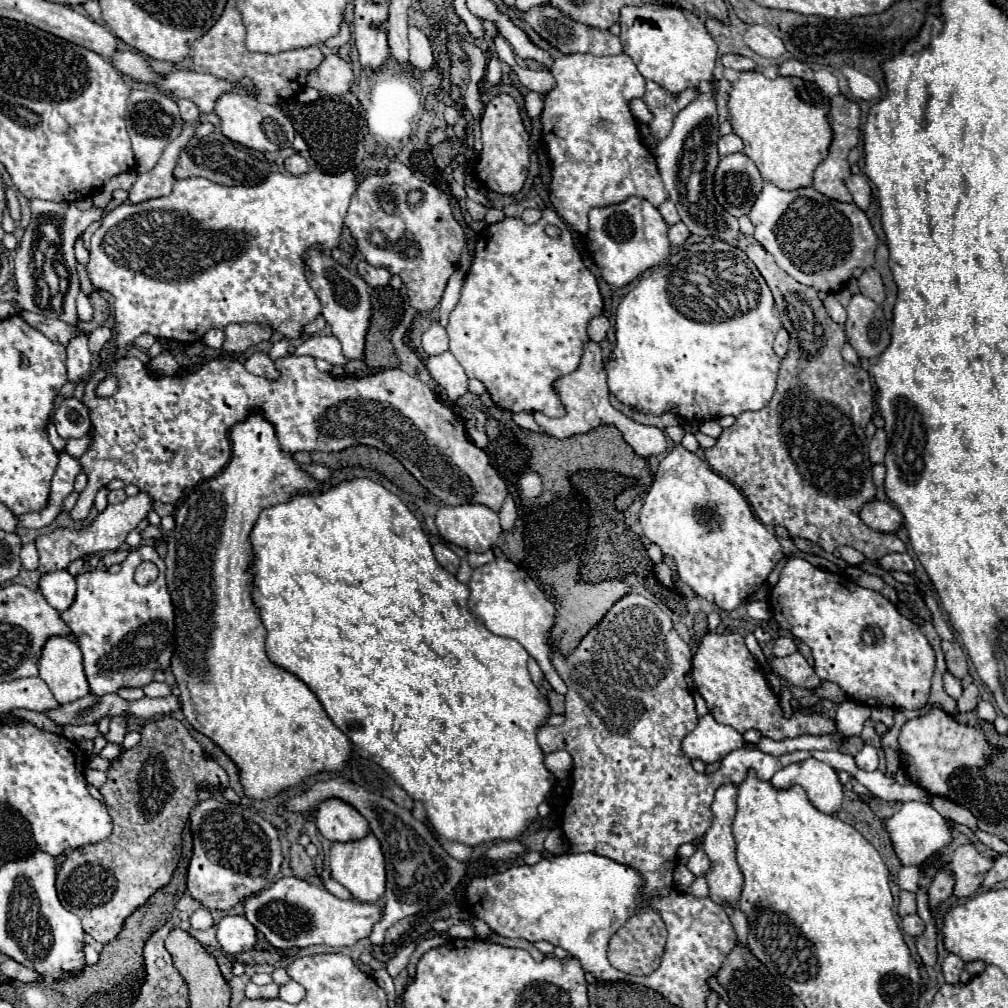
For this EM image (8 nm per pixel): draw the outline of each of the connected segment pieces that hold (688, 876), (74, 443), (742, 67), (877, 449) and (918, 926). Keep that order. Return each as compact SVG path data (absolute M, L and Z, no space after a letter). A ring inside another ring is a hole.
M680 863L680 865L676 867L676 871L674 871L674 883L676 883L678 889L684 889L684 891L686 891L686 889L692 885L694 879L696 879L696 875L694 875L692 871L688 871L686 865Z
M90 429L90 433L84 435L84 437L80 437L80 439L70 439L64 451L72 453L72 457L82 457L88 451L88 447L90 447L92 437L94 437L94 429Z
M722 55L722 65L724 67L732 67L736 71L752 71L756 67L756 63L748 57L742 57L742 55Z
M878 429L876 435L870 439L870 461L884 463L884 455L886 455L886 433L884 429Z
M914 913L914 915L906 915L906 917L902 919L902 929L904 929L908 935L918 937L918 935L924 933L924 921L922 921L916 913Z

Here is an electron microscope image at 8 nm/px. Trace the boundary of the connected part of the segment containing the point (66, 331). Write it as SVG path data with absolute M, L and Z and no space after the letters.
M22 311L22 317L38 331L42 331L50 341L54 343L62 343L62 345L68 345L68 341L78 333L78 329L74 325L68 325L60 319L48 319L48 317L42 317L38 313L30 313L30 311Z

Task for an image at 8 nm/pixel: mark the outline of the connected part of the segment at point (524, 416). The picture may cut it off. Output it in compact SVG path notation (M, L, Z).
M516 413L514 415L514 423L520 425L522 429L530 429L530 431L538 431L540 429L536 425L536 421L532 421L532 413Z

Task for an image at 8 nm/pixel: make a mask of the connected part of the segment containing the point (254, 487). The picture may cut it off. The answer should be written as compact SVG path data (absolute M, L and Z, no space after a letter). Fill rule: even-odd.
M252 411L248 413L248 417L240 423L236 423L230 429L230 441L232 441L232 459L230 463L224 467L224 471L212 479L206 479L204 483L200 483L186 499L184 503L178 507L176 511L176 529L168 535L168 557L166 557L166 581L168 581L168 589L174 601L174 611L176 611L176 649L172 655L172 673L178 681L180 687L180 701L182 701L182 713L184 717L192 723L192 727L204 735L208 735L214 743L218 743L224 753L240 767L240 779L242 785L246 789L246 795L250 799L266 799L266 797L274 797L278 791L286 789L286 787L294 787L298 783L302 783L302 779L318 773L318 771L338 771L344 767L344 763L350 757L352 751L352 743L350 739L330 721L328 713L324 711L322 703L318 701L318 697L308 689L308 685L298 679L296 675L292 675L290 671L274 665L266 651L264 651L264 639L266 639L266 629L262 625L260 619L260 611L254 605L252 599L252 573L248 573L248 567L252 563L252 545L250 545L250 531L258 521L258 515L262 509L278 505L278 503L286 503L290 501L294 495L298 495L300 491L306 491L310 495L318 495L320 493L320 483L292 457L292 453L282 451L278 437L276 437L276 429L270 421L266 421L266 417L262 415L262 411Z

